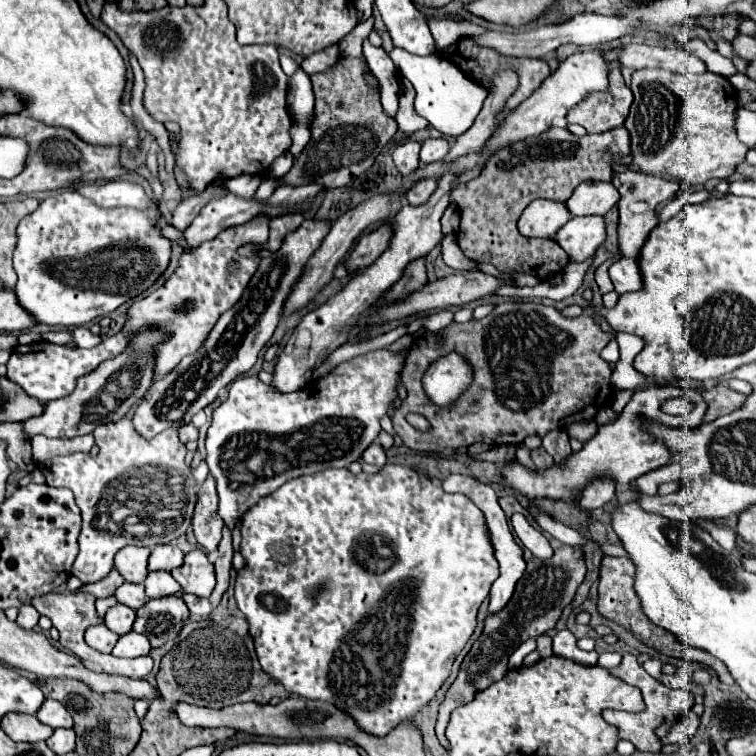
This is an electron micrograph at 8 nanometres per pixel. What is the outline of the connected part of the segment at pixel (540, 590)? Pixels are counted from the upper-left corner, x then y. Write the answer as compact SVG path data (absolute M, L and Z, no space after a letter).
M547 537L551 547L553 547L553 557L547 561L541 561L537 557L531 555L531 551L525 549L525 561L527 561L527 569L523 573L523 577L517 581L513 599L507 603L505 611L501 611L501 615L493 615L485 619L485 627L481 637L473 643L469 655L463 659L461 669L457 679L453 681L453 685L449 687L443 703L439 705L439 717L437 717L437 725L435 725L435 733L439 743L449 749L449 741L445 737L445 727L449 721L449 715L453 709L467 705L469 701L475 699L475 695L479 691L485 691L491 683L499 681L505 677L507 673L507 659L509 655L529 637L539 637L543 633L547 633L549 629L555 627L555 623L559 621L563 609L573 601L577 587L581 585L583 577L585 577L585 559L583 559L583 549L581 547L573 547L573 545L565 545L553 537Z

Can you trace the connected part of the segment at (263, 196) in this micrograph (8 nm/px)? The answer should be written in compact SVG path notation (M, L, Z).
M270 178L262 182L261 186L255 193L255 198L260 201L267 200L279 185L280 185L279 180L274 178Z

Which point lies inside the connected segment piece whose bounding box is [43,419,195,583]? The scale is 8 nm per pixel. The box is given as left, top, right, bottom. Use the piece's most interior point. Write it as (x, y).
(121, 506)

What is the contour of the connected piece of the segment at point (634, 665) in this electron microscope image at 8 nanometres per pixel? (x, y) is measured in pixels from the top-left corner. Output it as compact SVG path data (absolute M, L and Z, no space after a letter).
M623 655L623 661L619 663L619 667L611 669L611 675L615 675L617 679L637 687L643 695L643 701L645 701L645 711L641 713L628 713L624 711L617 711L606 709L603 711L603 718L607 719L613 727L617 727L617 733L621 739L627 739L631 741L639 751L659 751L661 749L661 743L659 739L655 737L655 729L663 723L663 721L675 721L679 719L685 711L691 709L693 705L693 699L689 697L687 691L681 691L681 689L667 689L665 685L657 683L651 675L645 673L645 669L637 663L637 659L633 655Z

